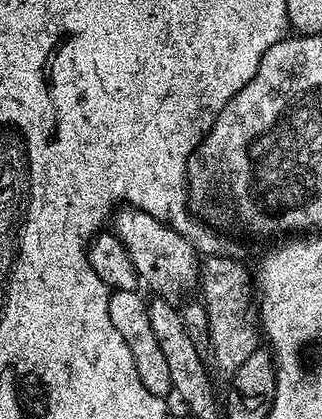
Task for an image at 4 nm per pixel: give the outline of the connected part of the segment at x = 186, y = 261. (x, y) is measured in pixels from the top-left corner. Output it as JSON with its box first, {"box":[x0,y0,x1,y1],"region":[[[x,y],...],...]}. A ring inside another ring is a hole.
{"box":[112,205,200,296],"region":[[[123,205],[113,215],[112,232],[124,244],[128,256],[138,270],[141,281],[154,289],[158,296],[174,296],[197,283],[200,278],[200,254],[193,243],[180,232],[166,226],[160,220],[148,216],[142,210]]]}

